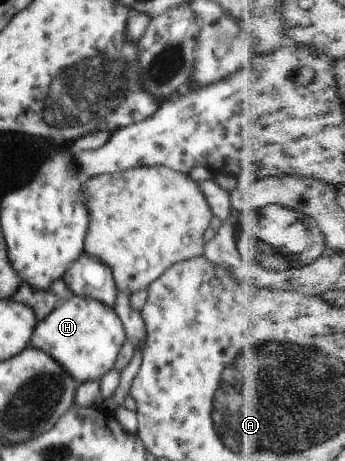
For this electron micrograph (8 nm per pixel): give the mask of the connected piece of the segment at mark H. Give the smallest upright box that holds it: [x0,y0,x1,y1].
[30,296,126,384]

